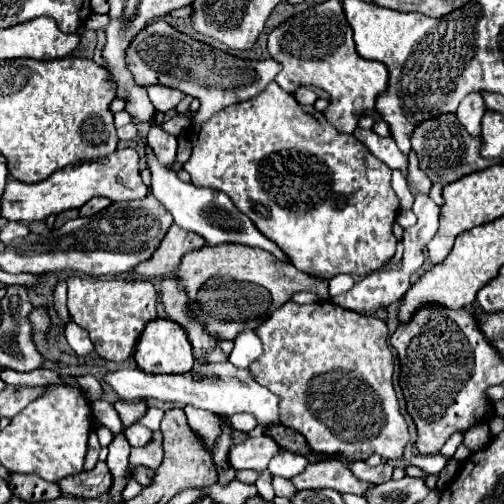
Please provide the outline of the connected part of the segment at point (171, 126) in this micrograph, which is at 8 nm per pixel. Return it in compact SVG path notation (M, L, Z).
M177 114L169 121L164 122L161 127L166 132L169 132L174 136L179 137L183 134L184 130L189 127L190 124L191 123L186 117L179 117L179 114Z

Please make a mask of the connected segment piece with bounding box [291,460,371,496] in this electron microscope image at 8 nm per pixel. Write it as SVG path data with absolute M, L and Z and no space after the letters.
M321 460L321 462L311 462L307 468L291 478L293 486L297 490L305 488L333 488L337 492L351 492L361 496L365 488L371 488L369 482L363 482L353 476L347 464L341 464L339 460Z

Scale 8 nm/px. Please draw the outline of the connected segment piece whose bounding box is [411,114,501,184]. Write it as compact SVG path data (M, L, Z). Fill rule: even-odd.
M445 114L441 118L433 118L425 124L419 124L417 132L413 134L411 144L419 156L421 170L429 176L431 182L439 180L441 184L449 184L449 182L455 182L469 172L483 170L485 166L491 166L491 164L501 164L499 160L481 160L481 156L479 156L481 138L473 140L473 136L469 136L465 132L465 128L461 128L455 114Z

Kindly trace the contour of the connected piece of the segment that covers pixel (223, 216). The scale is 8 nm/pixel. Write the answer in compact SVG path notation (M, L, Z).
M147 152L145 158L147 158L147 168L151 172L151 194L173 214L173 220L177 226L203 236L209 246L223 244L223 242L259 246L263 250L269 250L273 256L277 256L277 260L287 260L287 256L281 252L281 248L277 248L277 244L273 244L269 238L261 236L261 232L257 232L257 228L253 228L253 222L249 218L245 218L245 214L239 212L235 208L235 204L231 204L231 200L229 200L229 196L225 196L225 192L211 190L211 188L197 188L191 182L183 182L177 176L177 172L173 170L173 166L161 164L153 152Z

